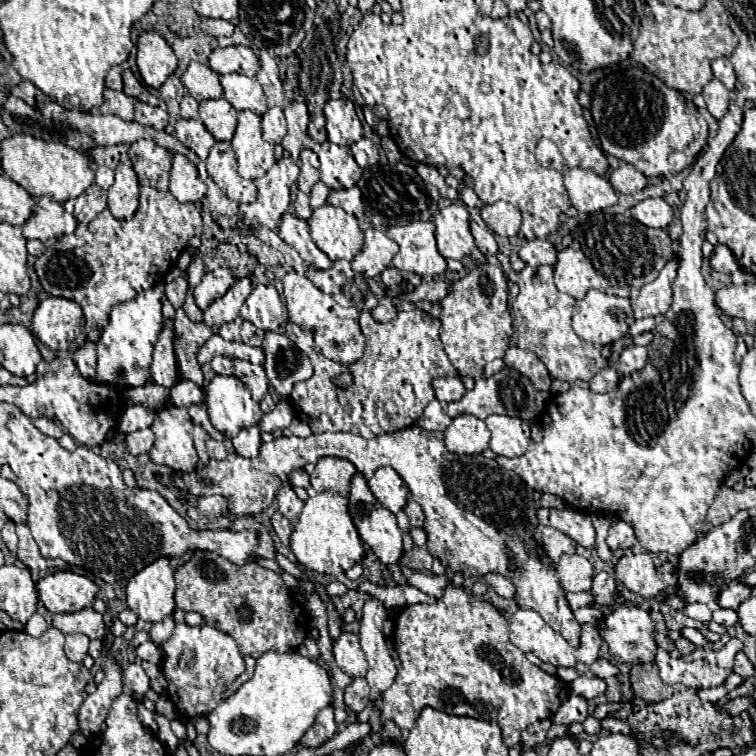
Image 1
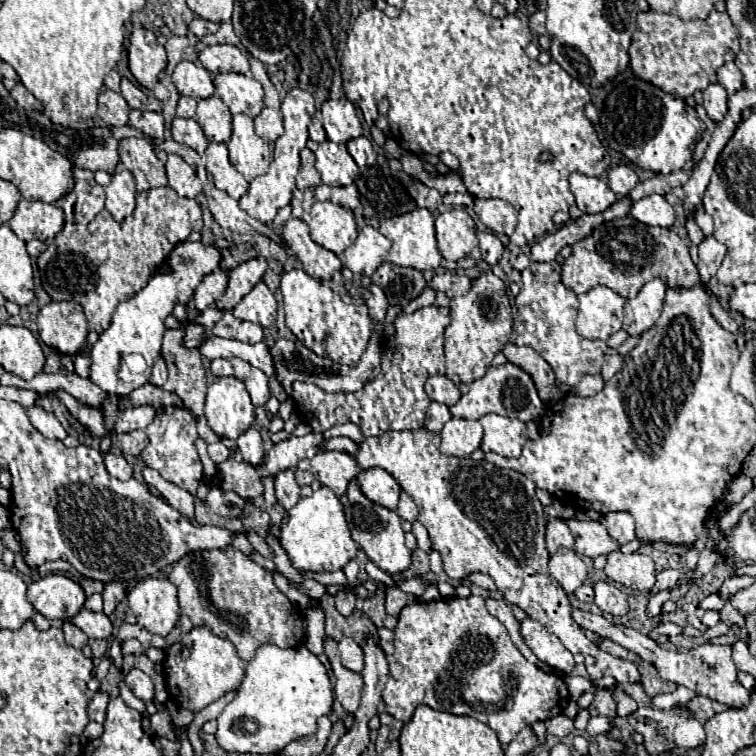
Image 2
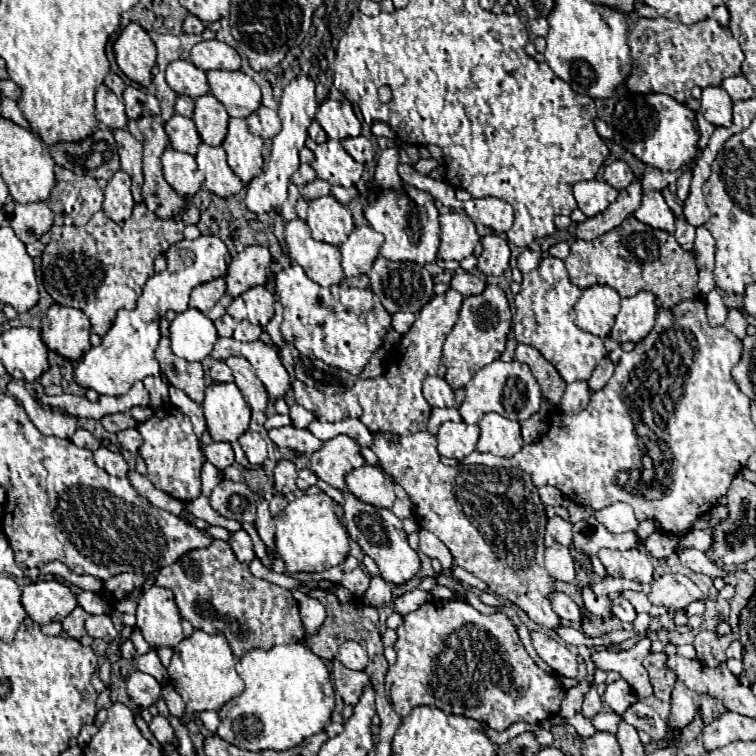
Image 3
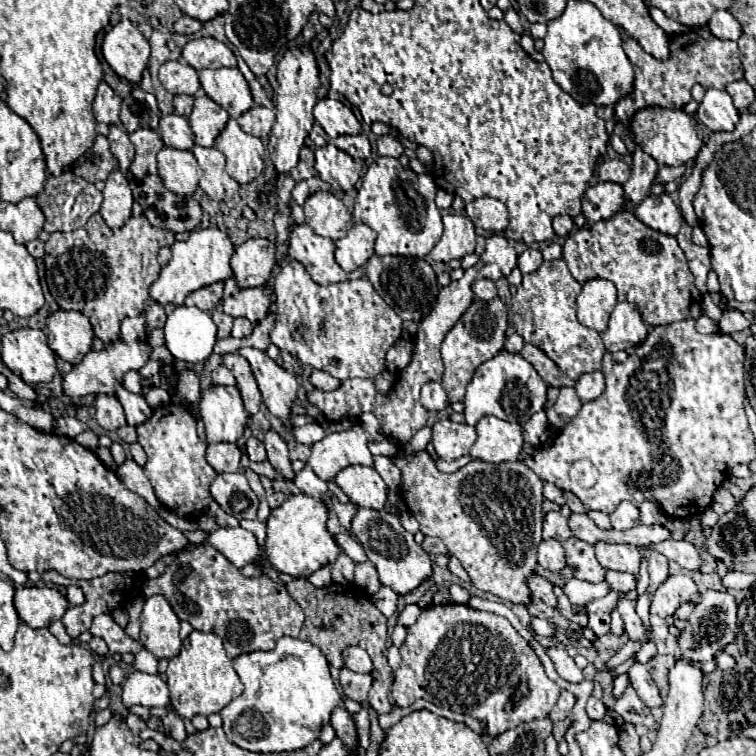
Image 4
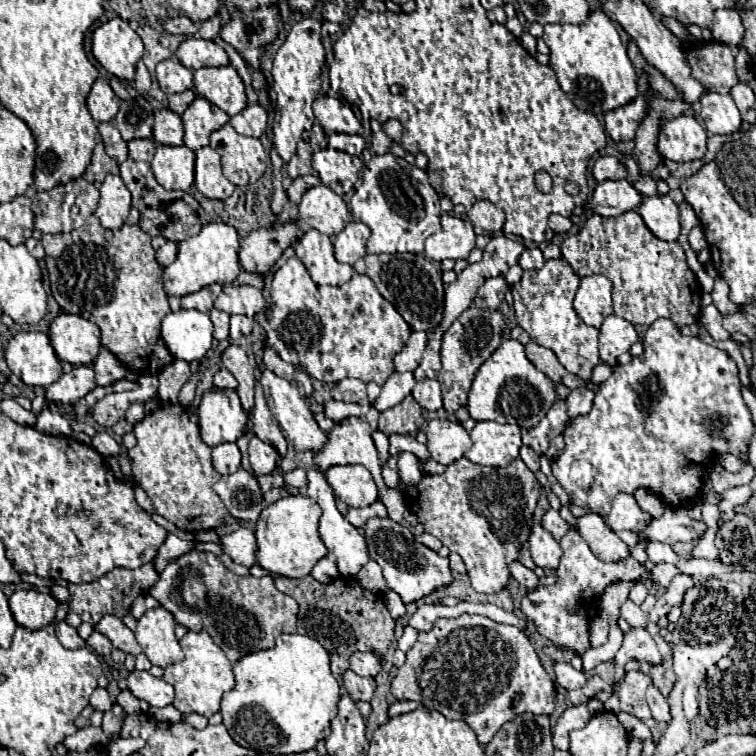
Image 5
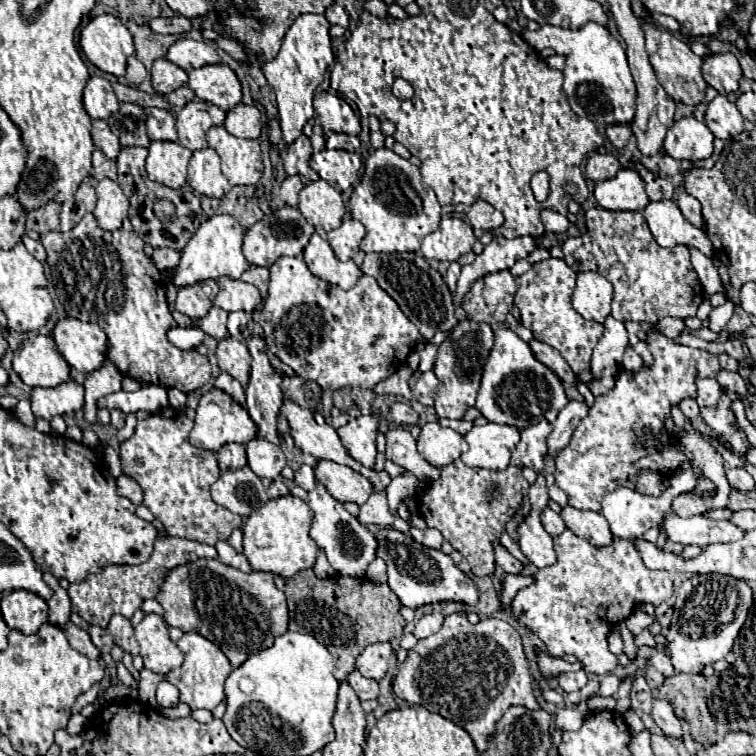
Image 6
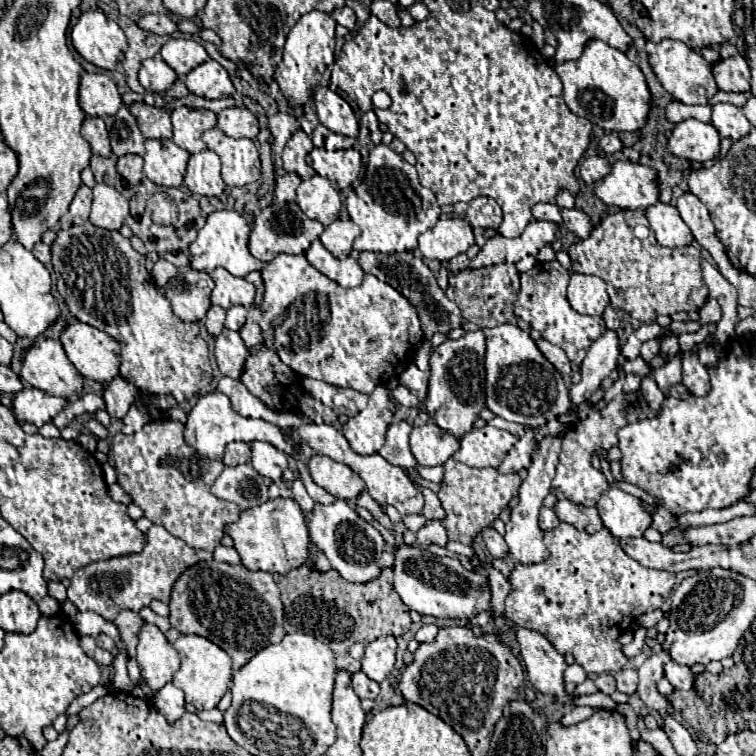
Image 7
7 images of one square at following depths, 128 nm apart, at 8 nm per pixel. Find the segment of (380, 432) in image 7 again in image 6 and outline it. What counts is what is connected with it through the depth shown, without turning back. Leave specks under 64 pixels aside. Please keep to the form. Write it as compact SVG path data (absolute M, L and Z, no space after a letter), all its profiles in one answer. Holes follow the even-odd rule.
M372 412L368 416L350 418L350 422L342 428L338 428L338 436L342 444L346 446L348 454L364 464L366 468L372 468L376 462L376 436L378 436L378 414Z

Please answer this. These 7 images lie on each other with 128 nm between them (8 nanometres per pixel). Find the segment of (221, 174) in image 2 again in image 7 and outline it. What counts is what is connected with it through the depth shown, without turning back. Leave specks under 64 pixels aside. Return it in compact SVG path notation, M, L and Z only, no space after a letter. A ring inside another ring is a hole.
M202 150L192 154L188 160L188 170L184 176L184 184L190 192L198 196L220 196L226 188L220 178L220 158L212 150Z

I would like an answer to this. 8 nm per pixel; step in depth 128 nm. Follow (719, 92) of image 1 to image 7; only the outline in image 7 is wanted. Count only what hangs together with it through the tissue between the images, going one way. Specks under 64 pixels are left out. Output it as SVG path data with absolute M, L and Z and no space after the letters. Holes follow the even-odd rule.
M714 104L712 124L722 138L730 138L730 140L740 140L750 132L750 124L746 116L740 112L740 108L732 104Z

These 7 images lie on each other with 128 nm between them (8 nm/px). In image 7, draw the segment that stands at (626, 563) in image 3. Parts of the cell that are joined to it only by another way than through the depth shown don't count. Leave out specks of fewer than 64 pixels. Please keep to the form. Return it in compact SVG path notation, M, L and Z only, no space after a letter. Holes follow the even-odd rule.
M558 500L556 506L554 506L554 512L560 518L560 522L568 522L568 524L576 526L578 530L584 530L584 532L590 532L590 534L604 528L596 508L572 504L572 500Z

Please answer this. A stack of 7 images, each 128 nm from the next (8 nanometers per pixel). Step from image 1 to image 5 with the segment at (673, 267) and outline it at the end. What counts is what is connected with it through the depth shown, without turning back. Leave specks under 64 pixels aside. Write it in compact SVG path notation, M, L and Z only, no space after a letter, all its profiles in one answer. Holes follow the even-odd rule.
M614 314L606 316L600 326L600 362L614 368L618 364L618 356L628 352L634 342L638 342L638 334L628 320Z

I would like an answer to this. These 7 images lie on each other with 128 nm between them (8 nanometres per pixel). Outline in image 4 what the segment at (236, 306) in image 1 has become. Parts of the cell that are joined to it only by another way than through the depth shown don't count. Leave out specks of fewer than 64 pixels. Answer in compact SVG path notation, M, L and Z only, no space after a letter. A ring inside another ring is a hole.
M250 238L236 246L230 264L240 288L264 286L276 264L276 244L266 238Z

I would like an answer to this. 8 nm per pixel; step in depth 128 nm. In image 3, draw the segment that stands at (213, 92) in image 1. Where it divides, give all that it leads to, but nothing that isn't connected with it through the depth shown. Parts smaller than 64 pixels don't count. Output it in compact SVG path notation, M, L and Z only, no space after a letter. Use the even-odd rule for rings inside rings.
M174 60L172 64L168 64L166 82L176 94L184 94L190 98L200 98L210 90L206 72L202 72L188 60Z

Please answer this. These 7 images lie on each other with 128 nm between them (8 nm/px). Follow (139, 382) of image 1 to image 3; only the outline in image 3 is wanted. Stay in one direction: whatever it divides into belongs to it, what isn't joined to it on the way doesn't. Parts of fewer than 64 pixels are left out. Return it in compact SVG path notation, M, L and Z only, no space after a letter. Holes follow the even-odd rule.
M200 236L196 240L180 240L172 244L166 252L166 260L168 268L146 282L144 292L138 298L138 306L130 312L120 310L110 332L102 338L102 344L90 348L82 356L80 364L74 368L74 380L80 388L90 388L106 396L124 396L132 382L144 380L146 376L160 376L162 370L154 358L154 350L160 340L160 318L166 310L184 312L189 307L190 292L196 286L224 276L230 252L218 236Z

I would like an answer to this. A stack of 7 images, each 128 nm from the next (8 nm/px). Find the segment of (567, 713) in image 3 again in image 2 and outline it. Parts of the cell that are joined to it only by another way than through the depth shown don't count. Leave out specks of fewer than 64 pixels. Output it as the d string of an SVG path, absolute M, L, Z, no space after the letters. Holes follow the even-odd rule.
M426 428L414 432L388 430L380 436L366 438L360 444L356 460L362 468L384 468L386 472L390 472L394 480L400 484L400 488L416 502L420 510L418 520L426 526L434 544L432 548L442 554L444 572L452 580L460 582L472 572L488 574L494 580L496 588L502 592L506 602L520 606L532 620L540 622L544 628L548 628L548 632L556 634L572 654L584 656L590 680L600 680L602 676L614 676L620 684L640 682L640 672L636 664L632 664L630 660L614 658L608 652L602 652L594 642L590 642L584 636L584 630L572 620L572 606L568 594L564 592L564 588L560 588L558 580L552 578L548 572L548 550L544 542L546 514L534 492L536 490L534 482L520 472L496 468L486 460L478 462L478 460L460 460L454 456L444 456L438 448L440 448L440 436ZM664 622L664 624L658 624L648 636L650 636L652 640L656 640L656 638L662 636L662 634L666 634L666 636L678 636L678 634L682 634L682 628L676 626L676 624L672 624L672 622Z

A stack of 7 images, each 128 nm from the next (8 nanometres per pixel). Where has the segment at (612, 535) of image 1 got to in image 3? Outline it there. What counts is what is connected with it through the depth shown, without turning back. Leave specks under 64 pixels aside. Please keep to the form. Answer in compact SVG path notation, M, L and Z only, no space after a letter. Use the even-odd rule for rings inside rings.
M618 502L618 504L612 504L608 508L596 510L594 516L598 522L602 522L614 534L622 534L622 532L630 532L630 530L638 528L638 520L636 520L630 504Z

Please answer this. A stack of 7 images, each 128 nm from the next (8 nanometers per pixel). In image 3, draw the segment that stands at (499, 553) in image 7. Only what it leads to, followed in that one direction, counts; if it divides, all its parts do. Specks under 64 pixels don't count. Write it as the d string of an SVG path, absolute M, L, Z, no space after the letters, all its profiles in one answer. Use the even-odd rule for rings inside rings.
M554 590L552 596L548 596L548 600L552 600L552 610L566 622L580 622L580 608L564 594L564 592L558 592Z

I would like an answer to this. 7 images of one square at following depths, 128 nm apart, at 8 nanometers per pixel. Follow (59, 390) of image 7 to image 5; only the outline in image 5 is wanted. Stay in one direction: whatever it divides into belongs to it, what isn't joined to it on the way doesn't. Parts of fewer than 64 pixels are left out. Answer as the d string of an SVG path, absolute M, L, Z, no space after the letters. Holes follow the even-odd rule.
M20 332L6 348L8 368L28 386L50 386L62 376L62 364L42 332Z

